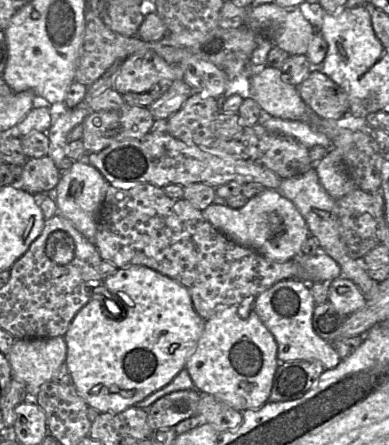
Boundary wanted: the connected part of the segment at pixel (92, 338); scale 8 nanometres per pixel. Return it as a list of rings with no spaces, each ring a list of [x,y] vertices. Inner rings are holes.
[[[133,265],[118,269],[103,280],[103,285],[117,297],[121,316],[112,317],[109,310],[104,310],[104,300],[92,297],[76,313],[64,335],[67,346],[65,363],[71,383],[88,406],[100,413],[120,413],[166,386],[185,369],[202,335],[205,320],[194,310],[184,286],[151,268]]]

